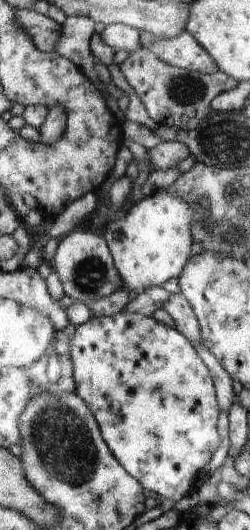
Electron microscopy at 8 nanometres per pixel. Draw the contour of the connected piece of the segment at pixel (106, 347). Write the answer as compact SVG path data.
M122 311L112 317L95 317L92 315L87 322L77 326L72 338L71 355L72 365L75 369L76 393L92 409L96 421L100 425L100 431L103 433L104 440L108 447L112 449L116 459L146 489L149 489L149 492L155 492L155 494L159 494L162 498L170 498L174 501L179 501L184 496L187 496L187 494L191 494L195 478L199 476L199 472L211 460L213 452L219 446L219 434L217 434L217 428L215 428L217 412L219 412L219 408L217 408L218 400L215 400L216 388L213 388L214 382L211 382L212 375L209 372L209 368L202 360L200 353L196 351L192 341L177 329L169 328L168 325L156 321L153 317L144 317L137 313Z

